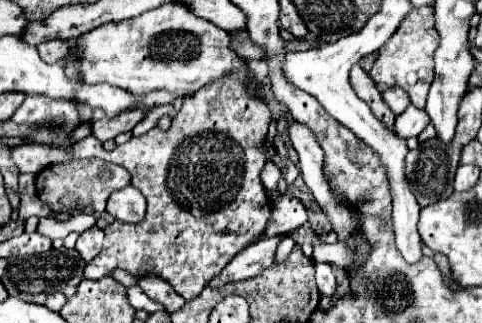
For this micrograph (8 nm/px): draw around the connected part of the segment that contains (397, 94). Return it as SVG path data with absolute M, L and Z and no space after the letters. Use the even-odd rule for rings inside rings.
M389 88L389 90L385 90L383 92L383 100L385 100L385 104L391 108L391 112L395 116L399 116L409 106L409 96L401 88Z

